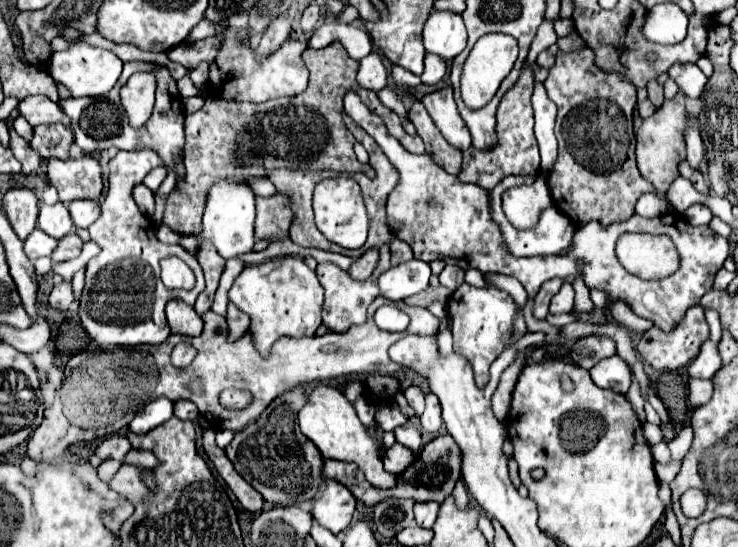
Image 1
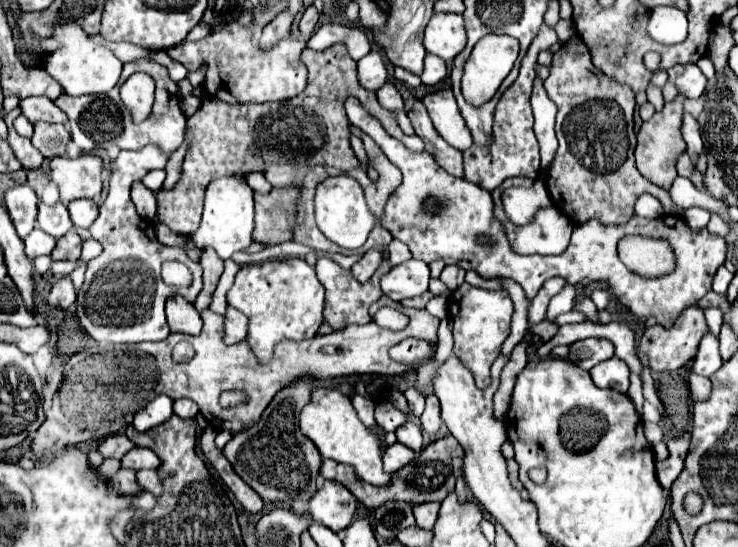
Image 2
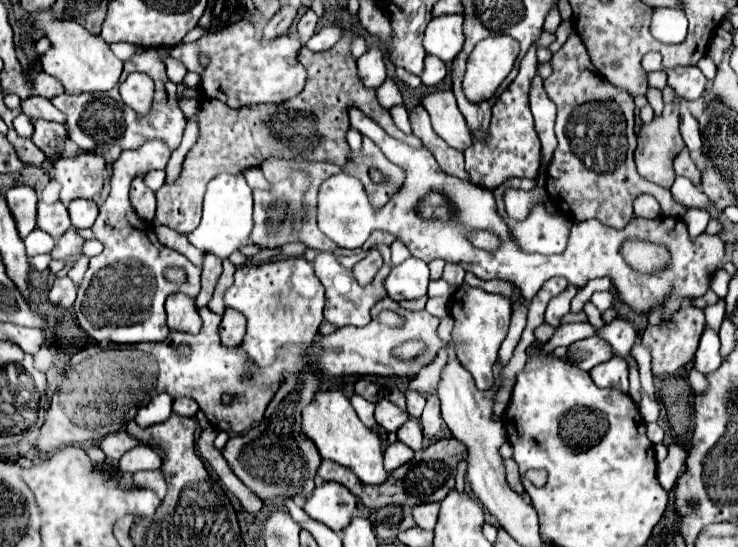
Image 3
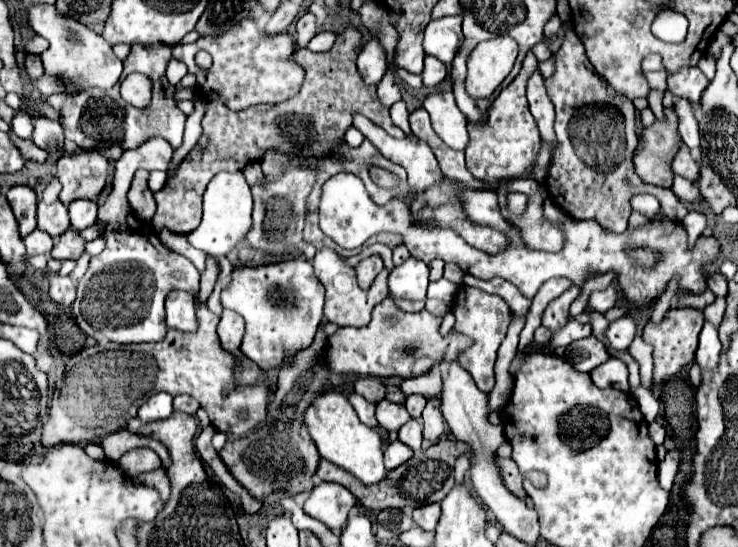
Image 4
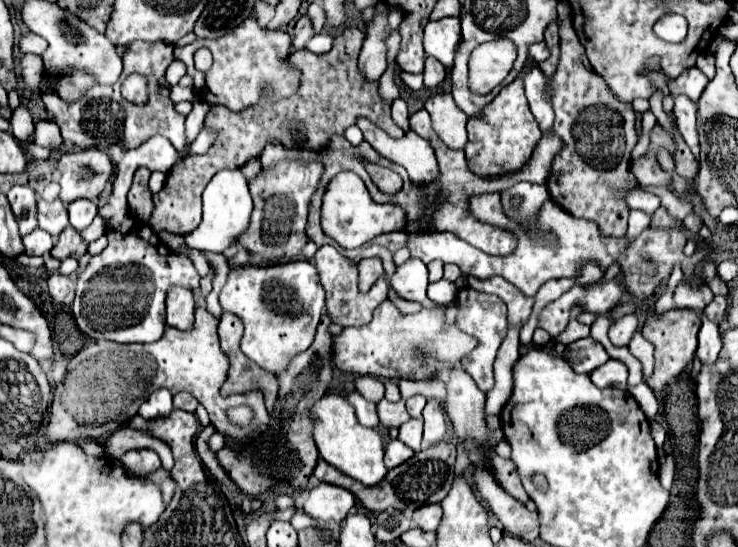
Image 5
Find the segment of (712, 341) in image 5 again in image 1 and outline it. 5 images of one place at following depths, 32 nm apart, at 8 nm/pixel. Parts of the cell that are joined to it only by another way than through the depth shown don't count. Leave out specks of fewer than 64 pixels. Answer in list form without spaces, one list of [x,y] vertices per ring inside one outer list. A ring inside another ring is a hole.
[[[708,338],[702,344],[700,354],[690,364],[688,372],[690,372],[690,376],[696,376],[696,378],[712,378],[720,368],[722,368],[722,360],[718,354],[718,344]]]

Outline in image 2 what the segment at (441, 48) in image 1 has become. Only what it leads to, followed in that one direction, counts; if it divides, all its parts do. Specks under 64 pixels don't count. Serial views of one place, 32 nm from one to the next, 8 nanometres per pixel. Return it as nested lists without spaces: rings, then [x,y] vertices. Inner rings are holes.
[[[434,14],[424,32],[424,48],[428,54],[450,62],[466,46],[464,20],[460,14]]]

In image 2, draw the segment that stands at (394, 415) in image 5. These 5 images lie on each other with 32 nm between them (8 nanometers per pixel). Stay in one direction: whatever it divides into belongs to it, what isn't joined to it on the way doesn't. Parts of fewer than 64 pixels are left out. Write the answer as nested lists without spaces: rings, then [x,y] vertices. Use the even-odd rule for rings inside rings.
[[[384,400],[376,406],[376,422],[385,432],[395,432],[396,428],[406,422],[406,414],[402,414],[396,406]]]

